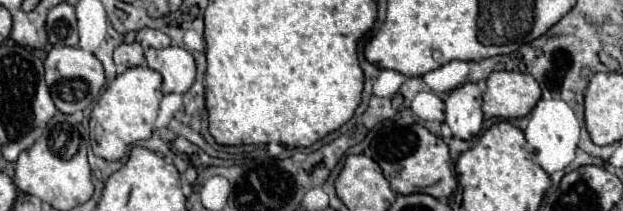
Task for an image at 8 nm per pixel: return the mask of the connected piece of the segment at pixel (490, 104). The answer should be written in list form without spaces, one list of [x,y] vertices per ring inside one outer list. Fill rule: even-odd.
[[[492,71],[486,85],[482,103],[486,117],[524,117],[540,99],[540,85],[528,73]]]

